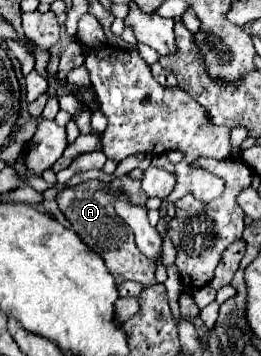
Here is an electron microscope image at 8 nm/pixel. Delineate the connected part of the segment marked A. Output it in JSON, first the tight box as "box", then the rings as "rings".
{"box":[57,181,155,287],"rings":[[[85,181],[75,187],[69,187],[57,195],[57,205],[61,213],[67,217],[71,223],[71,229],[93,249],[97,251],[103,259],[111,275],[121,275],[131,281],[139,281],[145,287],[155,285],[155,269],[153,263],[141,255],[133,241],[133,233],[129,233],[129,225],[117,217],[117,211],[113,209],[113,197],[101,189],[105,181]]]}

